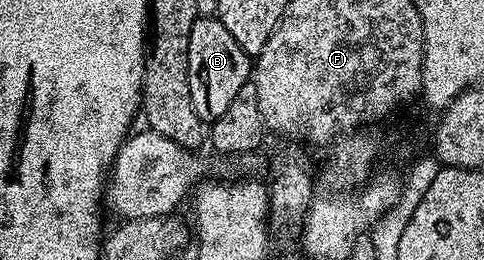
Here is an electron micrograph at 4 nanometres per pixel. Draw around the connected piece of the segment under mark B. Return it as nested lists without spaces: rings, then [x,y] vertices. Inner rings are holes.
[[[199,16],[188,38],[188,86],[192,90],[192,106],[196,106],[196,114],[200,114],[202,121],[220,118],[251,76],[251,57],[236,46],[236,38],[214,16]]]

